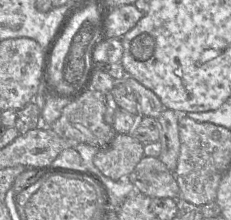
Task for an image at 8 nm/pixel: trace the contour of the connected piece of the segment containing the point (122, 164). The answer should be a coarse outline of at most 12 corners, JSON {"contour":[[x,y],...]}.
{"contour":[[117,134],[99,148],[95,166],[111,180],[133,172],[144,144]]}

